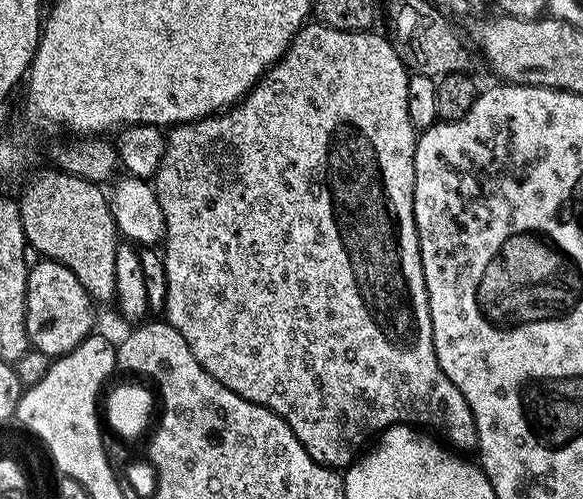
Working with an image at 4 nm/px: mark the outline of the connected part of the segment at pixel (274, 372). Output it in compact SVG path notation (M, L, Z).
M319 22L305 23L284 55L256 81L243 100L203 120L167 129L162 162L154 177L158 206L162 206L164 215L162 255L166 266L166 302L163 315L166 323L186 338L186 346L190 346L194 358L198 358L203 368L218 378L222 386L281 416L290 430L294 430L298 442L302 442L310 458L337 470L347 469L361 455L362 449L369 443L368 436L375 437L393 424L429 424L432 428L440 428L439 435L453 449L464 454L478 445L474 414L466 398L462 398L462 390L446 378L434 354L430 302L426 294L426 278L422 274L412 201L418 130L410 122L410 114L406 110L406 86L410 72L391 39L376 34L372 30L347 32L325 28Z

